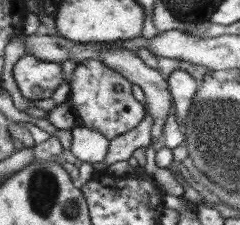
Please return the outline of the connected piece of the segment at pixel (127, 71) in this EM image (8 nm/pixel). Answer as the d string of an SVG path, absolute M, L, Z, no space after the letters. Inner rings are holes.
M101 49L99 61L105 66L121 73L131 83L139 85L144 92L150 116L153 119L151 128L151 144L162 141L164 124L169 110L173 107L173 96L169 84L156 69L149 67L137 54L129 49Z

